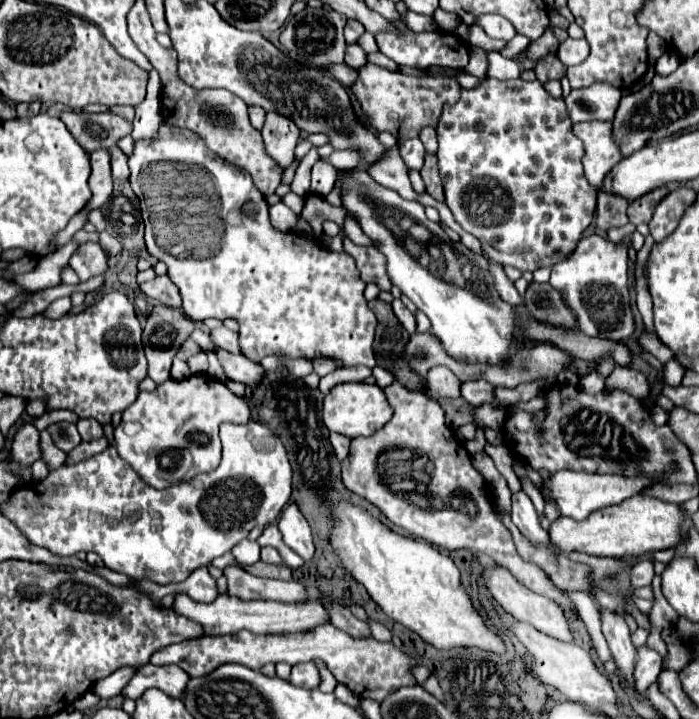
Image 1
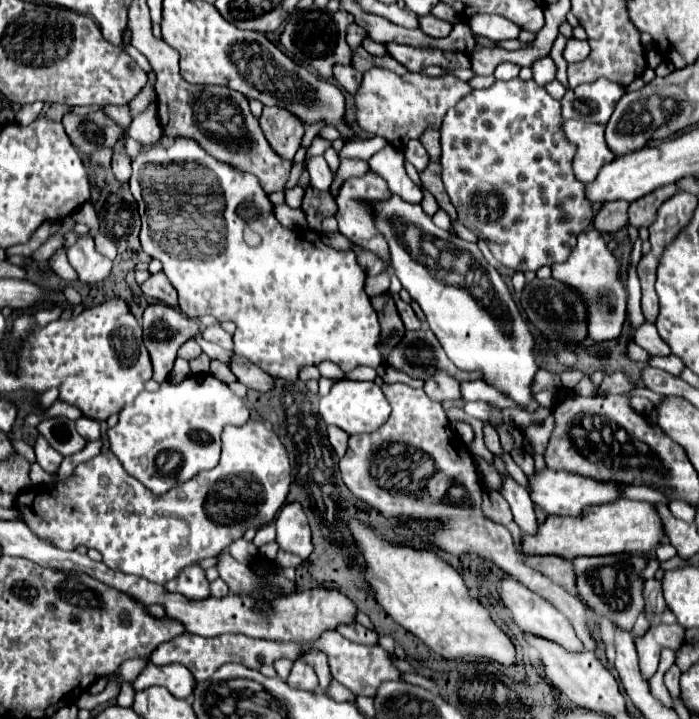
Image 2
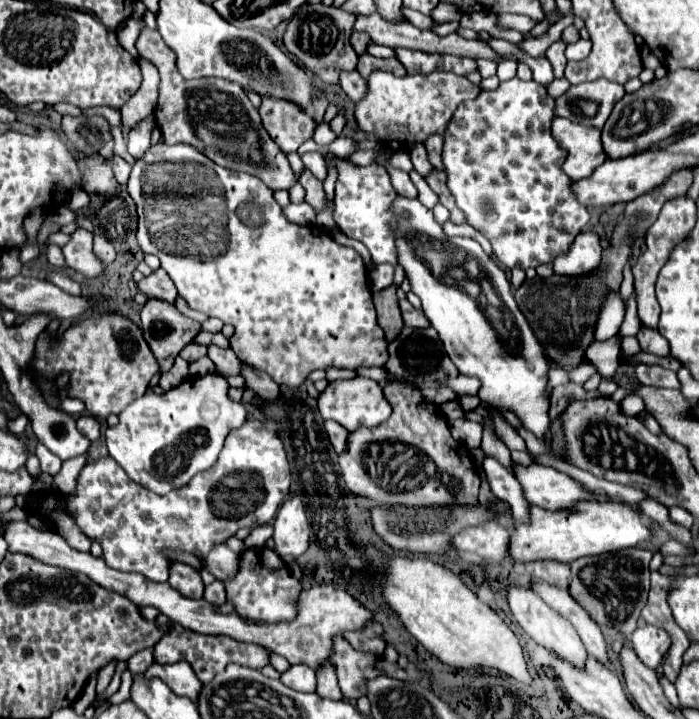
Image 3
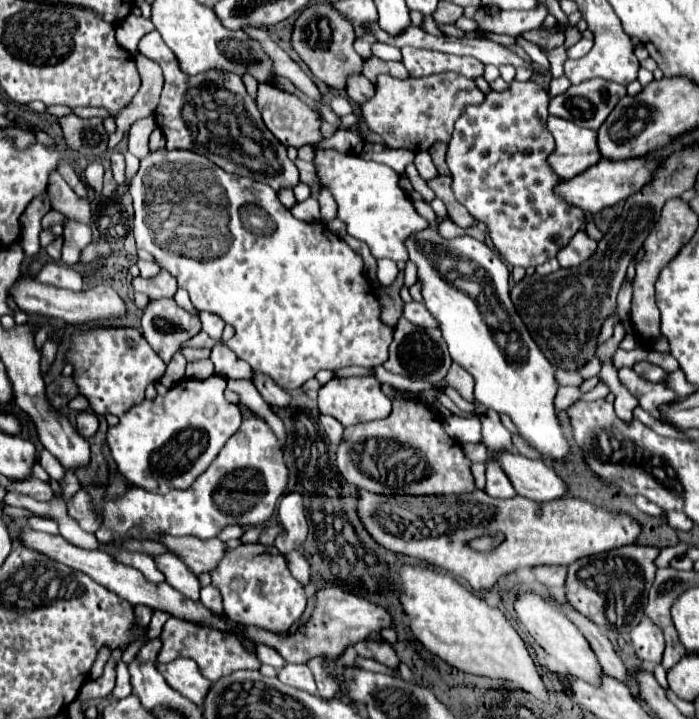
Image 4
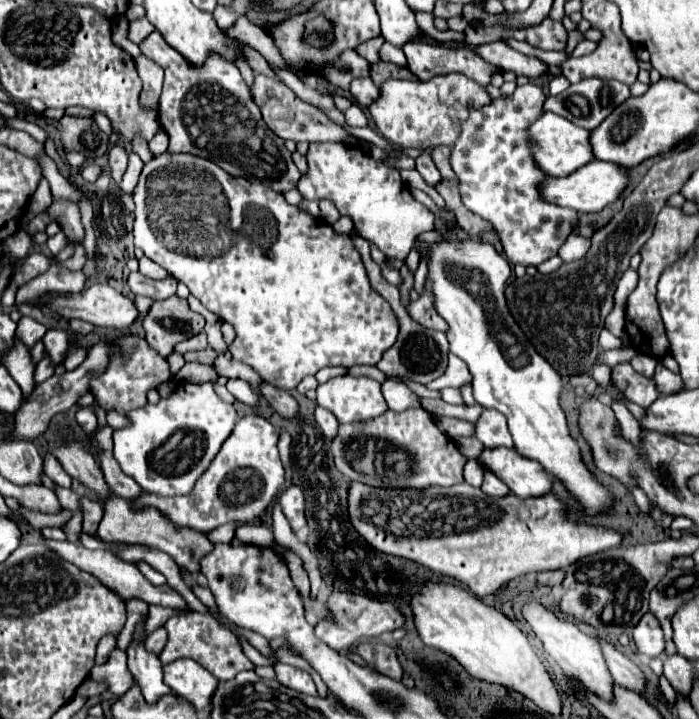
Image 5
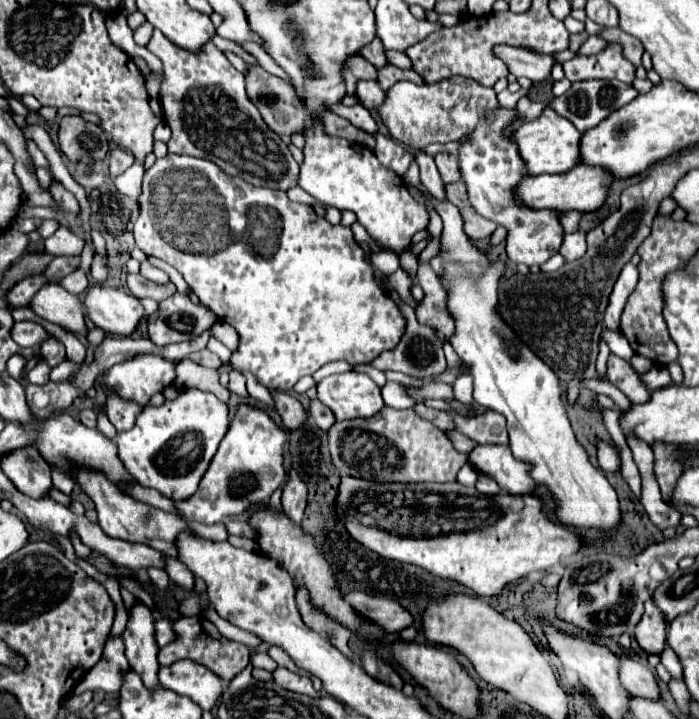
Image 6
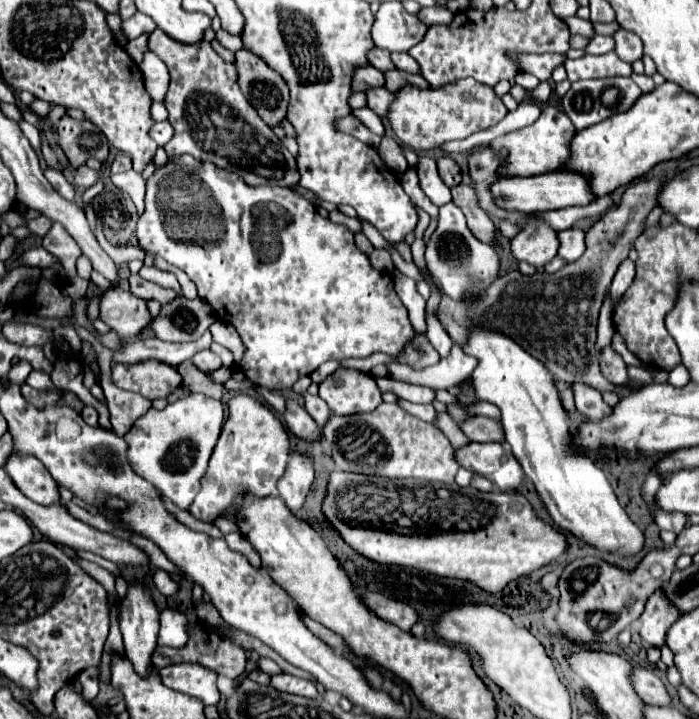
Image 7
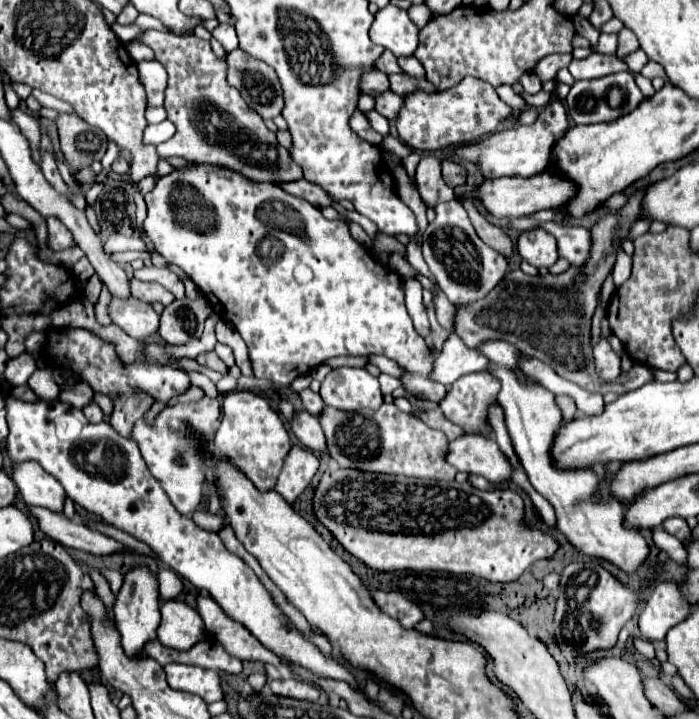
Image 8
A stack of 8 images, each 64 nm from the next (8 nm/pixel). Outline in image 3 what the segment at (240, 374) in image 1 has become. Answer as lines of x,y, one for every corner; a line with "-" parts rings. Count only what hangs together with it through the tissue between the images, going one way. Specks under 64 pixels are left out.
244,366
242,376
246,378
248,388
254,390
262,400
274,402
274,398
278,398
280,388
278,388
278,384
266,372
260,372
260,370
252,368
252,366

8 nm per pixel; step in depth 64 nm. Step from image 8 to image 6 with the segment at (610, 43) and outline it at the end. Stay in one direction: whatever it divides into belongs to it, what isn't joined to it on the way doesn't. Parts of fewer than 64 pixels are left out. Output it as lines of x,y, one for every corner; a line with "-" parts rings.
590,36
590,38
582,44
582,48
578,50
578,54
598,54
598,52
606,50
606,44
608,44
608,40
604,40
604,38
600,38
600,36

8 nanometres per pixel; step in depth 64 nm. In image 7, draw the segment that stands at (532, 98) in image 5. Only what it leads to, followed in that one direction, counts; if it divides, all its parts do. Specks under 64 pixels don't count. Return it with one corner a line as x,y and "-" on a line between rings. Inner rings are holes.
480,148
476,150
468,164
470,164
470,176
476,184
476,194
480,198
480,206
492,214
494,218
498,220
510,220
512,222
512,212
506,212
506,210
500,210
492,204
492,198
490,198
490,192
488,192
488,186
496,180
496,168
498,168
498,158
492,154
492,150
488,148
-
530,220
520,234
512,238
512,254
532,266
546,266
558,252
556,230
540,220

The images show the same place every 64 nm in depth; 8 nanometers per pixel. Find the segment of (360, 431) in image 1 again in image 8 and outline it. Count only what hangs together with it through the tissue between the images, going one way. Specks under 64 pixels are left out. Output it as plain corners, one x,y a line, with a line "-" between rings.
336,368
332,370
322,386
320,386
320,396
328,406
338,406
338,410
360,410
360,408
372,408
376,410
382,404
382,392
378,380
368,374
364,368

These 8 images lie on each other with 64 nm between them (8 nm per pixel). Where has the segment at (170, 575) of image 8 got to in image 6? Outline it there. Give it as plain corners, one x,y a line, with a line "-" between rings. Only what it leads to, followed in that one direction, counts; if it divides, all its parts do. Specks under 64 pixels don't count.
150,567
147,569
149,579
156,588
167,590
170,586
170,579
167,573
160,568

